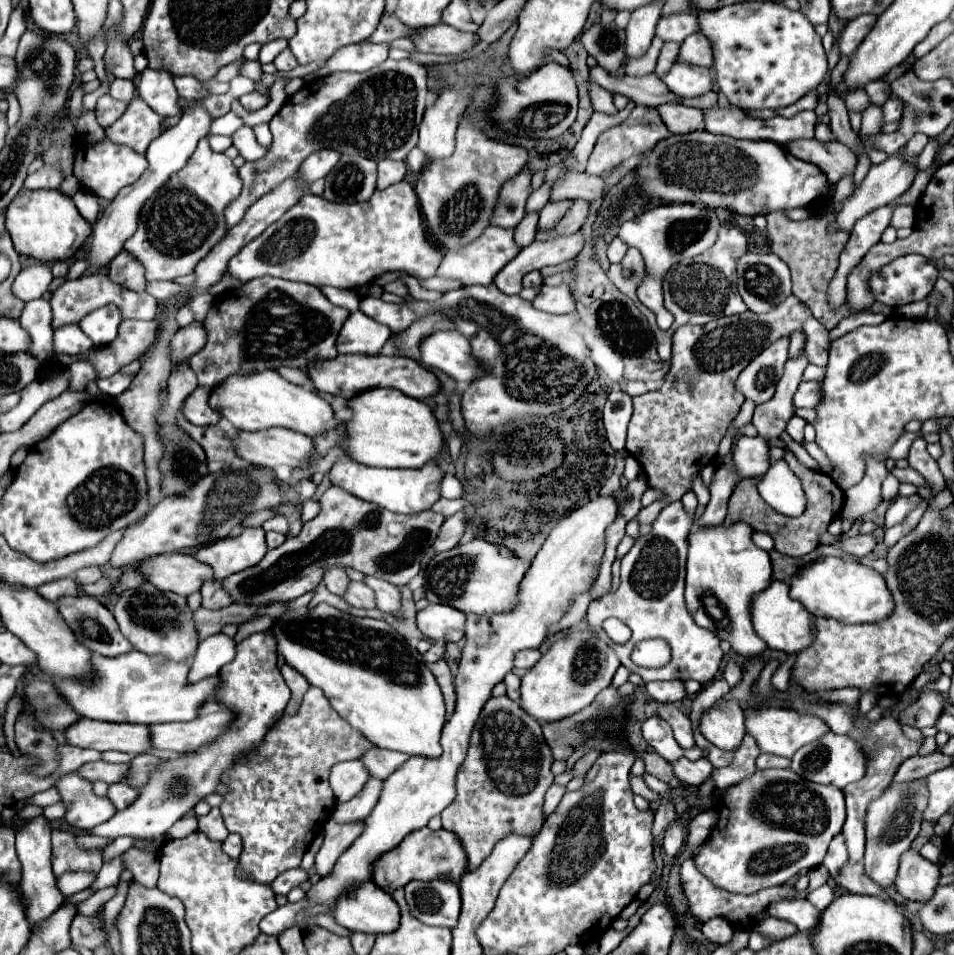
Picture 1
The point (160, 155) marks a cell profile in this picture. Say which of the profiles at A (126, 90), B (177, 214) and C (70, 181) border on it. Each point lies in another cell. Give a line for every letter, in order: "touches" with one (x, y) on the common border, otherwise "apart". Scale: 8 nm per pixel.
A: apart
B: touches (159, 189)
C: apart

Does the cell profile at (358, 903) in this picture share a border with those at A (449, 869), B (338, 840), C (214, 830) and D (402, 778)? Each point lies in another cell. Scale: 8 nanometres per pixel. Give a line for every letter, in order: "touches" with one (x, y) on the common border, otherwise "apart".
A: touches (380, 887)
B: apart
C: apart
D: touches (346, 893)

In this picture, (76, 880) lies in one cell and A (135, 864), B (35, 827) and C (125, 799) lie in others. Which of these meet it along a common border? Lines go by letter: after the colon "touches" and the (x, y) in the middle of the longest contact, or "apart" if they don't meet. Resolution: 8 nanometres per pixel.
A: apart
B: touches (59, 888)
C: apart

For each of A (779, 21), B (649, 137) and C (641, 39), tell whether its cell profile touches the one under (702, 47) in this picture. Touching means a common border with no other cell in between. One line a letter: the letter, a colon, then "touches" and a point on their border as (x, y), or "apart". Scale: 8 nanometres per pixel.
A: touches (710, 45)
B: apart
C: apart

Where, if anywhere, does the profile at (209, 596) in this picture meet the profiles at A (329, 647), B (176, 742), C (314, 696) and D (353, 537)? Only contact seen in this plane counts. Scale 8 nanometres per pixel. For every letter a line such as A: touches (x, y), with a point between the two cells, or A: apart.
A: apart
B: apart
C: apart
D: touches (227, 591)

